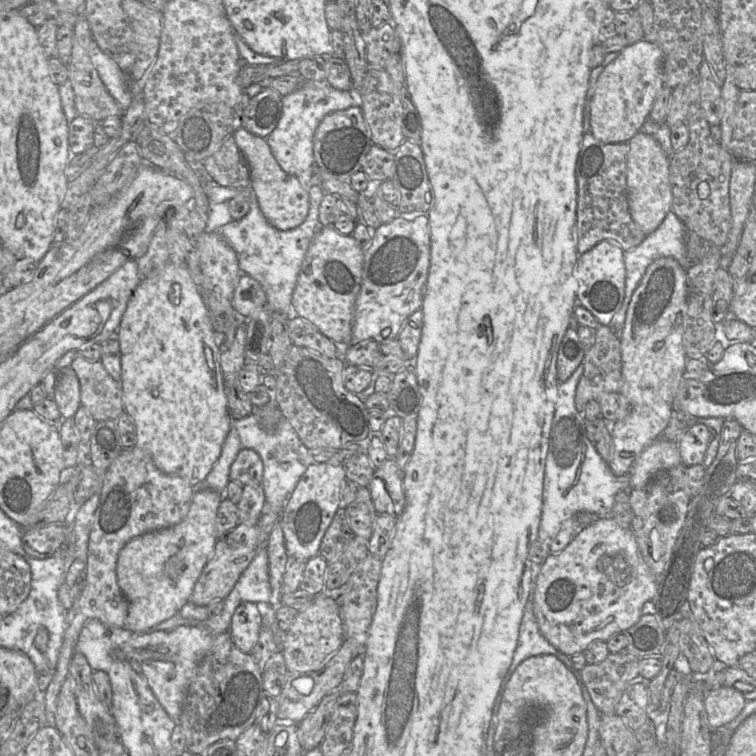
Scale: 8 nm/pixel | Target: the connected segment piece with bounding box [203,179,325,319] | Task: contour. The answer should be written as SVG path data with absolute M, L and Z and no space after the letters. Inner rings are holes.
M203 179L204 192L209 204L228 202L238 194L246 194L250 203L249 212L240 220L232 220L221 226L216 232L235 251L239 268L244 273L252 276L263 287L268 300L267 309L270 313L279 312L289 319L293 315L292 294L295 289L299 272L303 264L305 254L319 229L319 206L325 194L318 182L314 182L309 188L309 211L304 222L298 227L283 231L273 227L260 210L254 191L249 188L228 188L218 185L214 180Z

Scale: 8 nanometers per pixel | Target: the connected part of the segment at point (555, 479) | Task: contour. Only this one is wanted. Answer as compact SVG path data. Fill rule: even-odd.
M581 363L565 382L558 384L544 470L543 507L538 532L538 540L546 545L547 550L566 520L579 514L608 517L617 494L630 490L629 475L615 476L596 450L595 444L587 438L584 418L575 407L576 389L583 371L584 365Z

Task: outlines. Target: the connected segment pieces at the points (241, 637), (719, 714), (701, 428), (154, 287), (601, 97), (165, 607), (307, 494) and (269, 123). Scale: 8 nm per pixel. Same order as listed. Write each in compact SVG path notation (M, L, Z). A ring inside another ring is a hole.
M246 602L233 613L229 632L234 644L242 652L251 653L259 639L263 627L262 608L256 603Z
M721 686L705 695L707 720L713 730L721 729L741 713L747 702L743 694L737 689Z
M702 423L692 424L678 441L682 464L702 464L710 442L710 430Z
M169 261L158 275L142 279L128 301L117 332L121 353L123 405L124 411L131 417L135 426L135 446L147 452L155 466L163 473L179 476L192 487L201 485L221 455L225 439L232 428L233 419L229 413L227 397L224 390L224 380L220 364L219 336L213 331L207 307L188 272Z
M640 40L626 46L600 74L590 104L590 132L603 143L623 143L639 131L658 94L663 88L661 49L654 43Z
M212 489L195 490L188 513L178 524L132 538L121 549L116 566L119 587L128 601L125 628L145 633L179 614L212 557L217 542L216 517L223 494Z
M313 463L302 475L279 519L290 559L309 560L319 554L322 539L340 508L341 492L346 480L343 464Z
M270 87L250 99L239 125L254 135L267 138L276 127L282 112L282 95Z

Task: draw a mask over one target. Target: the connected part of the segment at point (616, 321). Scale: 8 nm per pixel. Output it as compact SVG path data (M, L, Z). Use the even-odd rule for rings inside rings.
M670 210L665 216L659 227L647 235L644 240L635 248L626 251L624 256L625 269L626 269L626 281L625 281L625 295L622 305L619 311L613 316L611 323L608 325L615 335L620 338L622 329L624 327L626 313L631 301L633 292L638 287L641 279L643 278L648 266L658 258L671 257L679 262L679 264L687 270L692 262L687 256L687 251L684 243L684 236L686 233L686 227L677 215Z

